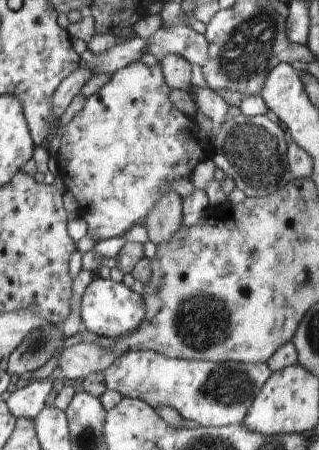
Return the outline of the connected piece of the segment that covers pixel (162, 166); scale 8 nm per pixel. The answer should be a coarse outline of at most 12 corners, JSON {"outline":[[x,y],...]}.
{"outline":[[159,63],[120,68],[56,158],[86,236],[144,222],[213,137]]}

